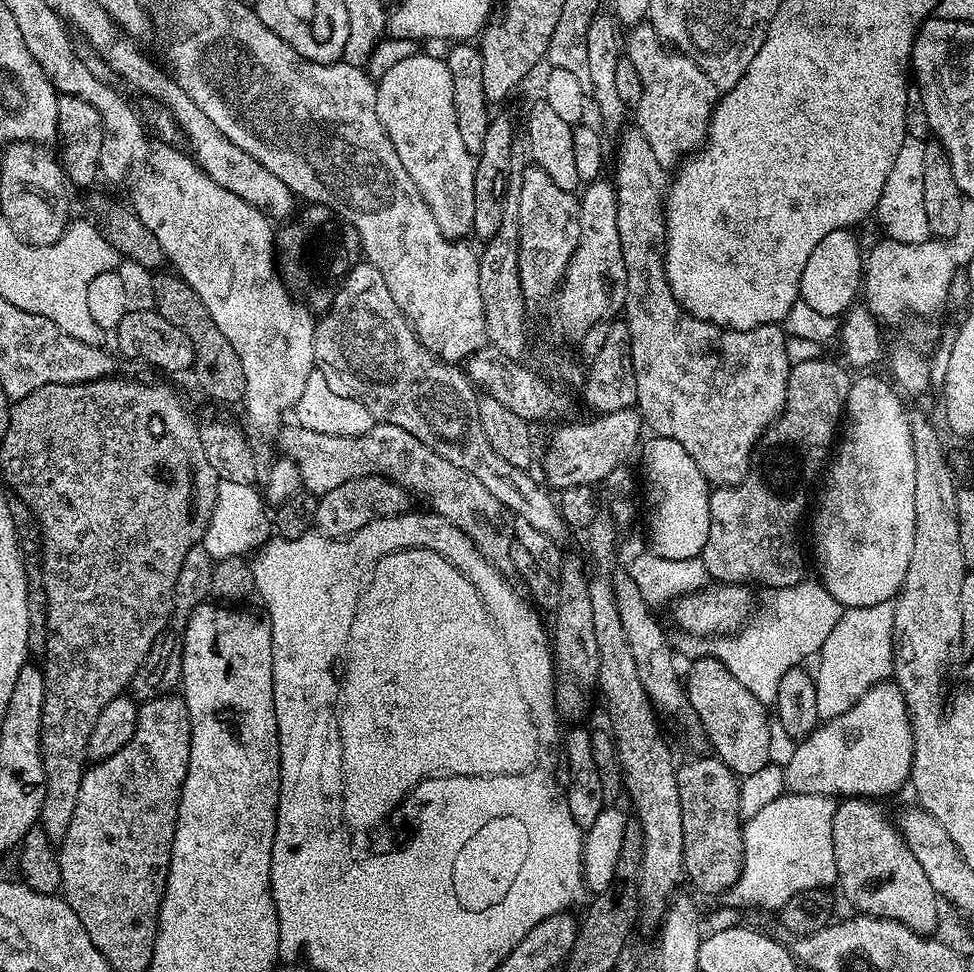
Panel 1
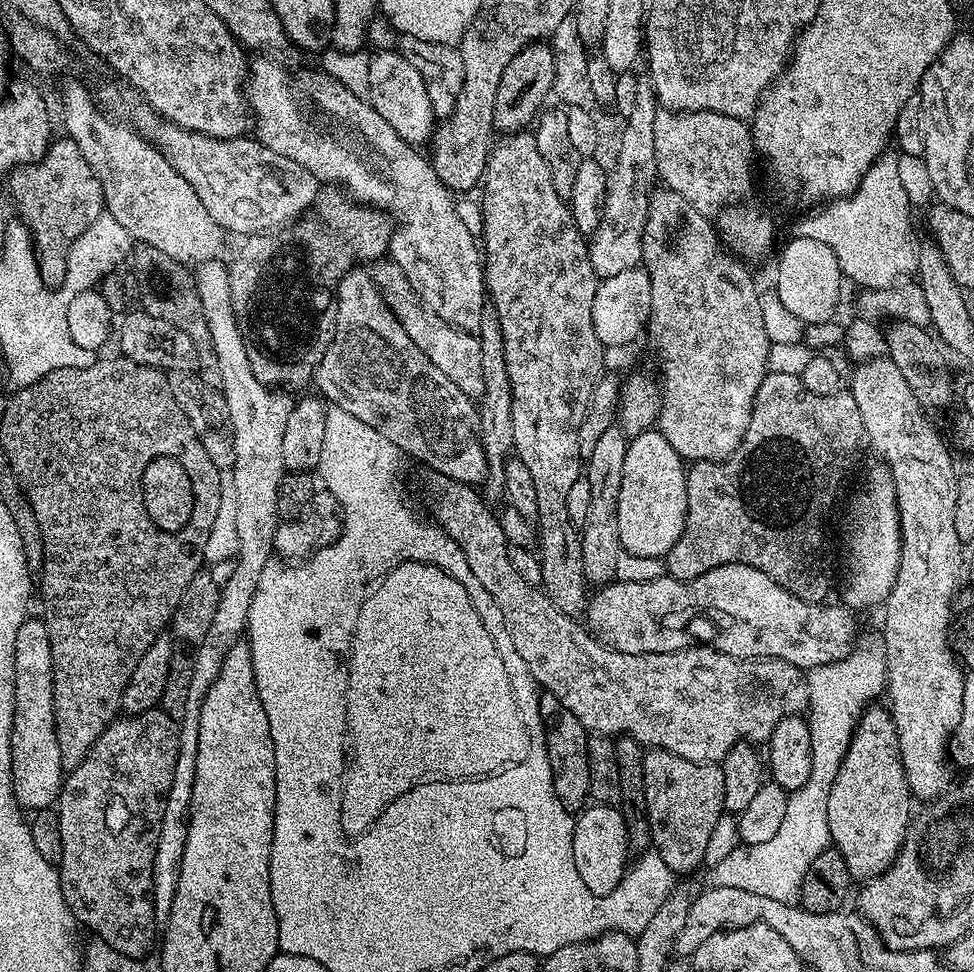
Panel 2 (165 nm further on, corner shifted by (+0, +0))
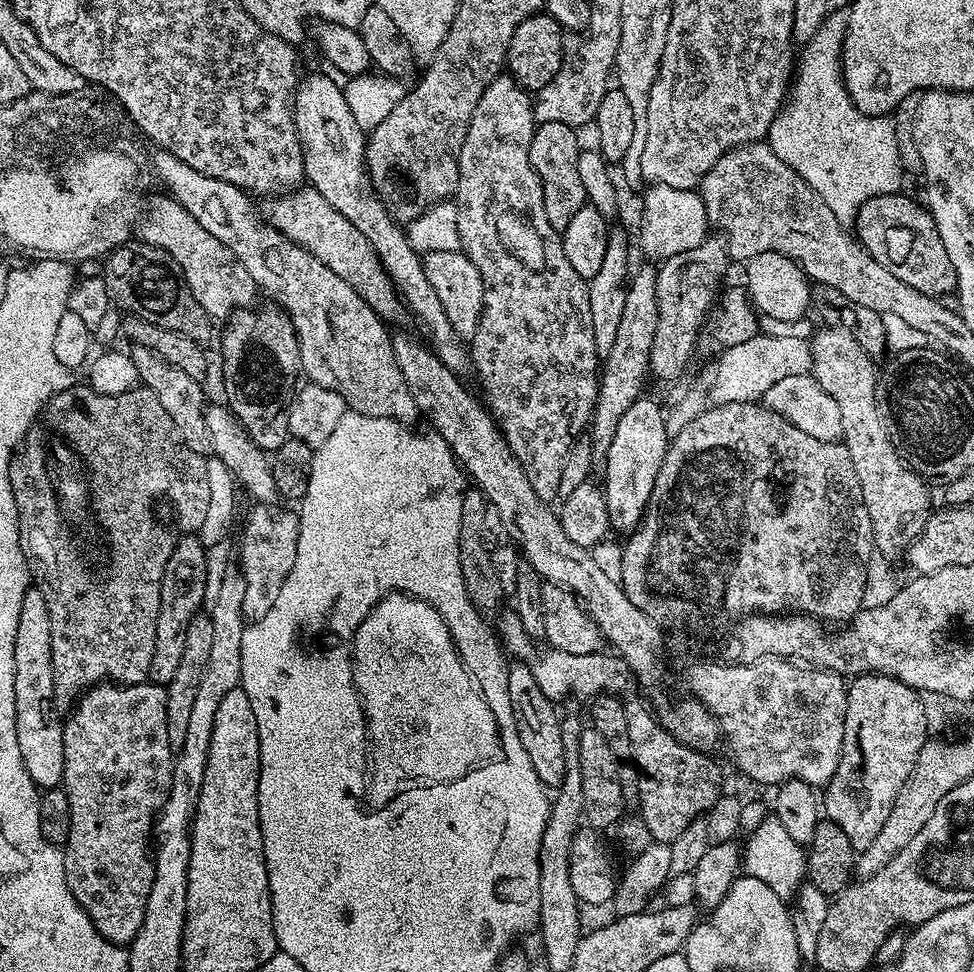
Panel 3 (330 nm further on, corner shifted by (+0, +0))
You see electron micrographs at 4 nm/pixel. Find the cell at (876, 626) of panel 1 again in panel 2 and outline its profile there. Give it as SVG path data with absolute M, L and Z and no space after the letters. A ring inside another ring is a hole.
M876 636L876 638L870 638L867 640L866 644L857 645L850 655L848 655L844 659L839 659L838 662L827 663L826 666L816 667L811 669L806 676L808 682L808 711L806 714L806 719L808 721L808 725L810 726L810 740L811 740L811 768L810 768L810 776L807 778L807 782L805 786L795 789L788 797L788 804L786 808L786 816L782 820L781 826L778 828L777 834L774 834L769 841L760 843L757 845L744 845L740 844L737 849L740 852L747 851L748 854L748 888L756 888L756 894L765 895L766 898L775 899L778 902L784 902L786 904L795 903L800 897L800 888L802 882L805 880L806 870L809 869L810 863L814 862L814 858L818 856L818 854L824 852L824 849L829 847L830 838L829 838L829 823L827 821L826 815L826 805L827 799L830 798L830 789L834 786L834 781L838 776L838 770L841 769L841 764L845 760L846 750L849 749L849 744L853 738L853 731L856 728L857 722L860 720L861 713L864 712L865 708L869 707L874 699L879 693L880 695L885 691L887 687L887 664L884 658L884 645L883 639L881 637Z

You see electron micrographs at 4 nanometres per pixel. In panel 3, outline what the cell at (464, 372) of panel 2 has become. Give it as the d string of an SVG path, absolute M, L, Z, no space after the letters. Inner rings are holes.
M301 186L291 192L277 195L267 201L266 219L286 238L302 246L311 256L318 258L322 266L330 266L342 282L354 286L354 290L379 315L381 320L391 322L406 316L406 308L396 291L394 282L382 266L374 246L366 242L365 236L346 218L318 194L311 186Z

